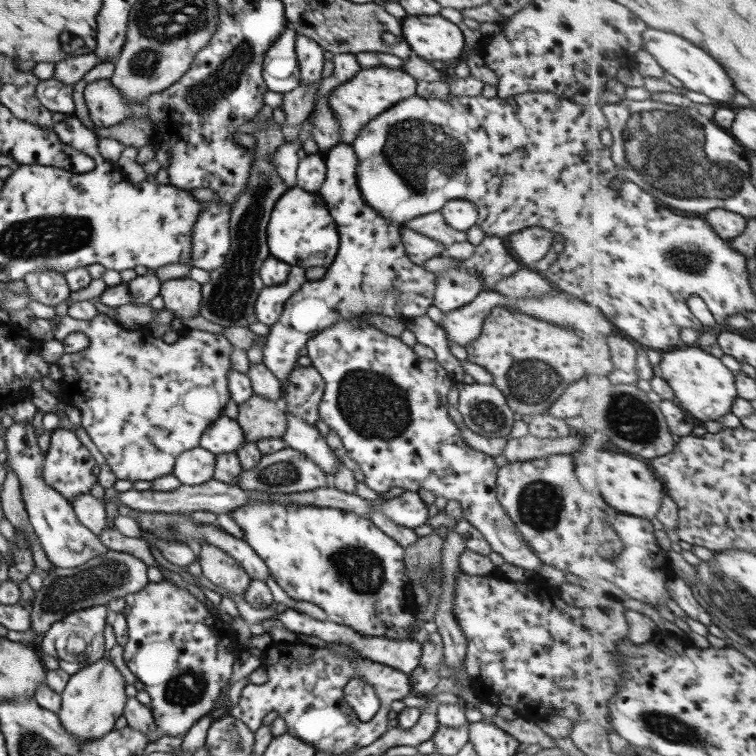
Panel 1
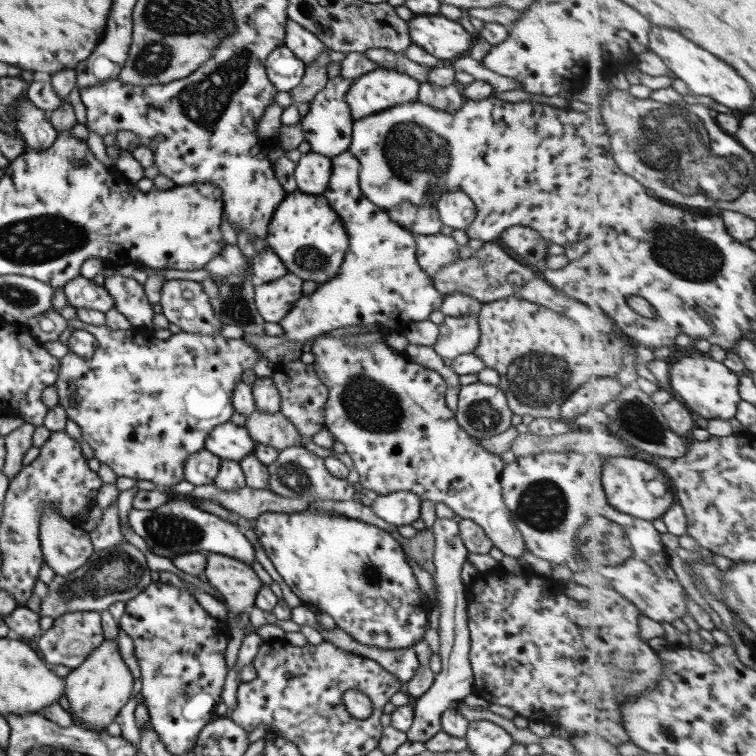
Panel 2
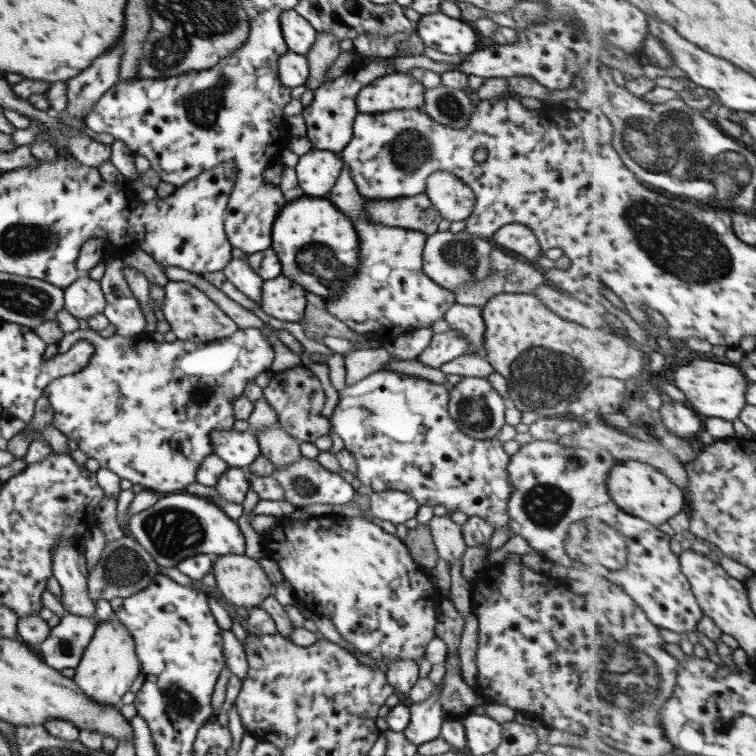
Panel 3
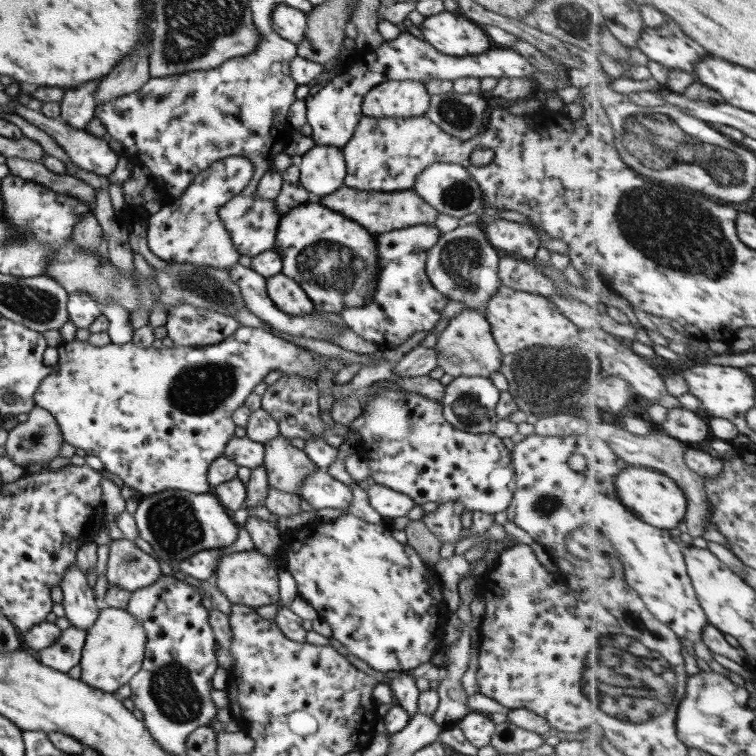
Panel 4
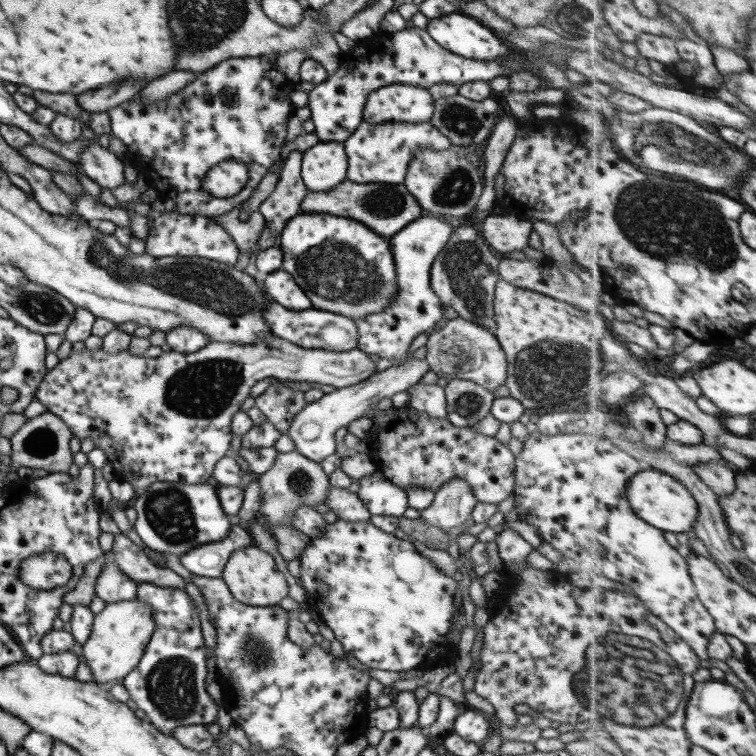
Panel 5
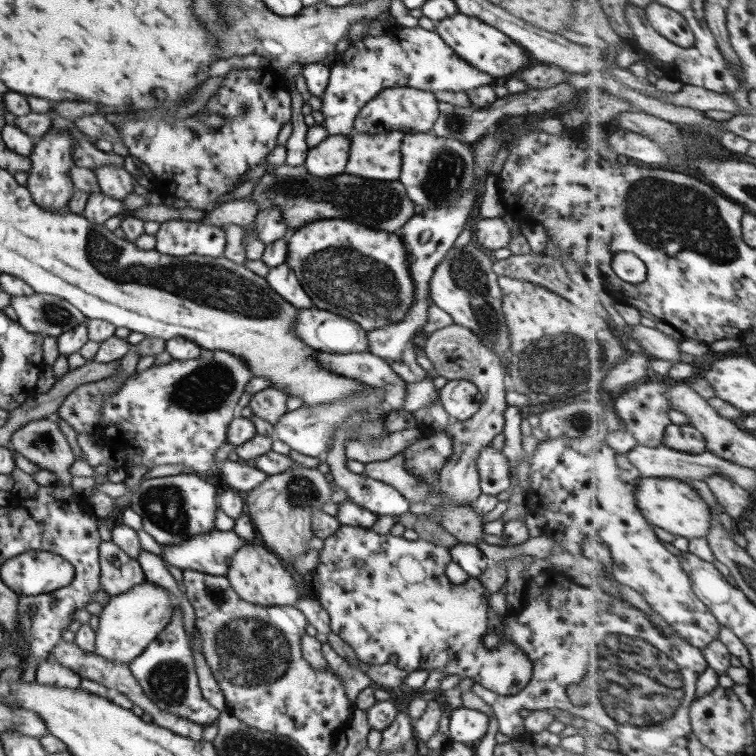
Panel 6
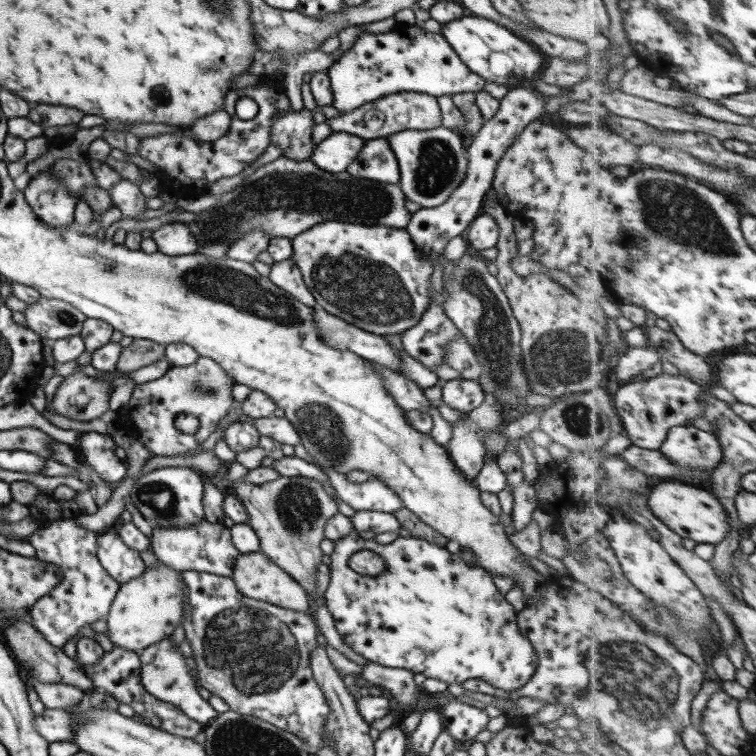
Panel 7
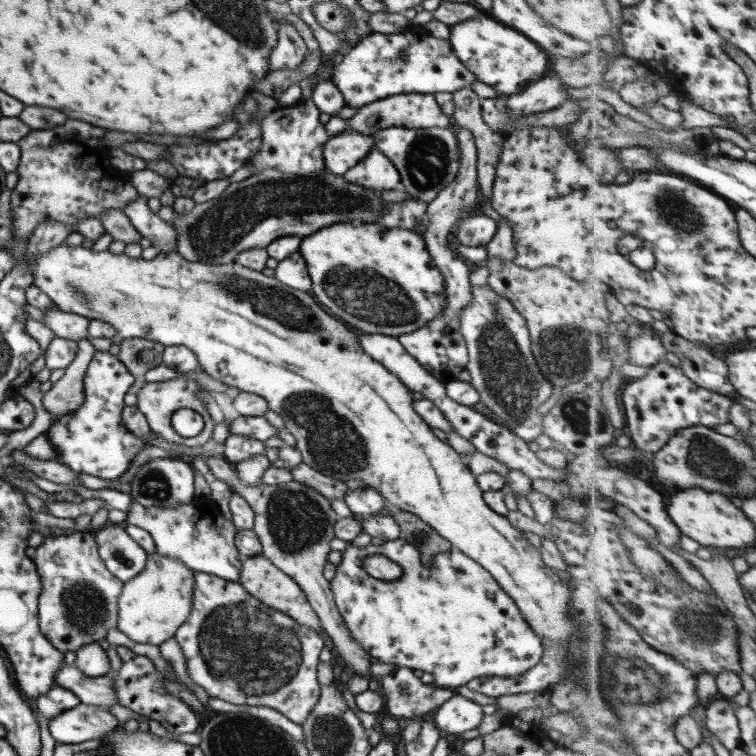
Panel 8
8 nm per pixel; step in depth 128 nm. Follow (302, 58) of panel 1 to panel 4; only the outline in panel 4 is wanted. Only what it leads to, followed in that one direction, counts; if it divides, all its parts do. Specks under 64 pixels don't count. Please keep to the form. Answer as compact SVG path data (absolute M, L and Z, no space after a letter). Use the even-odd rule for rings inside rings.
M278 4L272 11L272 29L284 40L298 46L306 36L307 16L298 8Z

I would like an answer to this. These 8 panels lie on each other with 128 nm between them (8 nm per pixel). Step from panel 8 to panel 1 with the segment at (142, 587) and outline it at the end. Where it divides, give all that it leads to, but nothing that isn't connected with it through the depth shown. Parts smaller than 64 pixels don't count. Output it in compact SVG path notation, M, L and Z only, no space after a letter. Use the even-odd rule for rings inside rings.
M108 653L97 661L69 676L69 681L61 694L59 713L62 726L81 741L94 741L113 731L114 723L123 715L129 697L124 691L126 680L112 663Z

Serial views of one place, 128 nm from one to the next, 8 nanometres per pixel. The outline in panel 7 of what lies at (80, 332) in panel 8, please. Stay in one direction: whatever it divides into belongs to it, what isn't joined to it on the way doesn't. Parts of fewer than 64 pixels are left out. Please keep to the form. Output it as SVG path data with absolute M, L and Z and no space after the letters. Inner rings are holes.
M40 297L25 310L28 328L38 333L42 339L58 340L74 336L82 330L87 317L75 306L58 299Z

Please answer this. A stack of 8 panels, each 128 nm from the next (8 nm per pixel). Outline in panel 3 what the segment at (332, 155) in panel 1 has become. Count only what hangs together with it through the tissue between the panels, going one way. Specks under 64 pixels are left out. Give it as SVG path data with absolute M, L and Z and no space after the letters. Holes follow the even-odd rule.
M347 164L343 165L340 176L326 196L351 221L359 236L359 265L355 277L342 288L336 298L326 300L327 311L332 318L345 322L354 332L372 336L380 341L393 341L397 336L418 328L431 328L436 320L445 318L446 311L455 303L455 296L436 284L423 271L423 248L427 235L423 232L402 227L374 224L363 210L364 197L358 192Z

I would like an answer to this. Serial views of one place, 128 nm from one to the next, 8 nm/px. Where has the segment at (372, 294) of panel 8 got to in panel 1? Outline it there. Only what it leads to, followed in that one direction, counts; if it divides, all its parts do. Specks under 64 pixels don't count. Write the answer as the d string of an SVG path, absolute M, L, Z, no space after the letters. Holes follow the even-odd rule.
M290 187L276 202L267 226L267 244L272 257L306 270L316 266L328 268L334 262L339 249L339 232L324 199L318 193Z

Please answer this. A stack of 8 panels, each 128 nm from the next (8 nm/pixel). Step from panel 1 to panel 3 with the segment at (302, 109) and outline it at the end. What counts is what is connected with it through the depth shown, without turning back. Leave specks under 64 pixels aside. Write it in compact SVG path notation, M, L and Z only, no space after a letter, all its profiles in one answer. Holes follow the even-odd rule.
M328 32L318 34L314 46L306 54L310 72L310 77L304 84L306 90L315 91L328 80L328 70L340 53L340 44L334 40L332 34L328 34Z

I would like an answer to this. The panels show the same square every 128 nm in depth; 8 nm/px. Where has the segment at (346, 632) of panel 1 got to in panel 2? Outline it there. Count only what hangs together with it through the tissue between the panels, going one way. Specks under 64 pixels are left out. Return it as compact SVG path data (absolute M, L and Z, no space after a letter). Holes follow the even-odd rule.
M304 604L292 608L292 622L299 626L309 626L322 634L324 641L331 642L338 648L353 652L354 654L374 659L382 668L394 675L402 684L408 682L418 670L419 660L413 647L402 649L376 648L366 646L354 641L346 632L335 628L328 631L317 622L316 613L313 613Z

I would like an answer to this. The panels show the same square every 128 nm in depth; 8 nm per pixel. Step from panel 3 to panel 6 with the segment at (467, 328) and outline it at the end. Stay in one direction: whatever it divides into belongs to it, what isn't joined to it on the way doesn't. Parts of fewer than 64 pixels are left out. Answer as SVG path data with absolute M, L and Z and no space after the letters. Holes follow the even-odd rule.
M452 324L438 329L429 335L425 344L425 354L431 360L440 376L448 381L467 380L475 384L483 399L478 409L468 420L453 420L446 427L453 438L453 453L439 470L438 490L444 494L446 506L472 506L481 496L480 479L477 467L479 454L484 446L491 444L496 436L503 434L505 425L504 411L508 385L506 370L501 365L499 356L494 354L471 330L459 324Z

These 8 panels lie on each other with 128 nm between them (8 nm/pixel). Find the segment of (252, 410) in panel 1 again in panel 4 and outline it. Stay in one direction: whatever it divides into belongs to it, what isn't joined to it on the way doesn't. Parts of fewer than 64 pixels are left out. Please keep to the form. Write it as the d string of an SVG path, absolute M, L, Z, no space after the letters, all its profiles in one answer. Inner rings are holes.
M279 434L264 446L263 465L267 472L268 485L272 489L296 495L303 480L311 472L320 469L303 450L294 447L285 436Z

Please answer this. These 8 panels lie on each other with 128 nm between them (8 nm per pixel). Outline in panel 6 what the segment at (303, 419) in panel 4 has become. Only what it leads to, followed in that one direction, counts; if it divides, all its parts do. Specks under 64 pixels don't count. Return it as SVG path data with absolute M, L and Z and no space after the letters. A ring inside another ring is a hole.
M267 387L262 391L254 393L247 406L252 414L258 418L267 420L275 425L280 417L286 413L286 400L288 394L272 387Z

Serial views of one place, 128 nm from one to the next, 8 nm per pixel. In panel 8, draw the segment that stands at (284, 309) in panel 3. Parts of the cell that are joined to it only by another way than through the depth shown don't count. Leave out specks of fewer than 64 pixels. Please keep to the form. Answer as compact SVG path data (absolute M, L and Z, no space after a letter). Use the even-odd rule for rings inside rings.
M299 250L294 251L289 257L279 261L274 272L275 277L282 284L312 295L311 278L307 262Z

